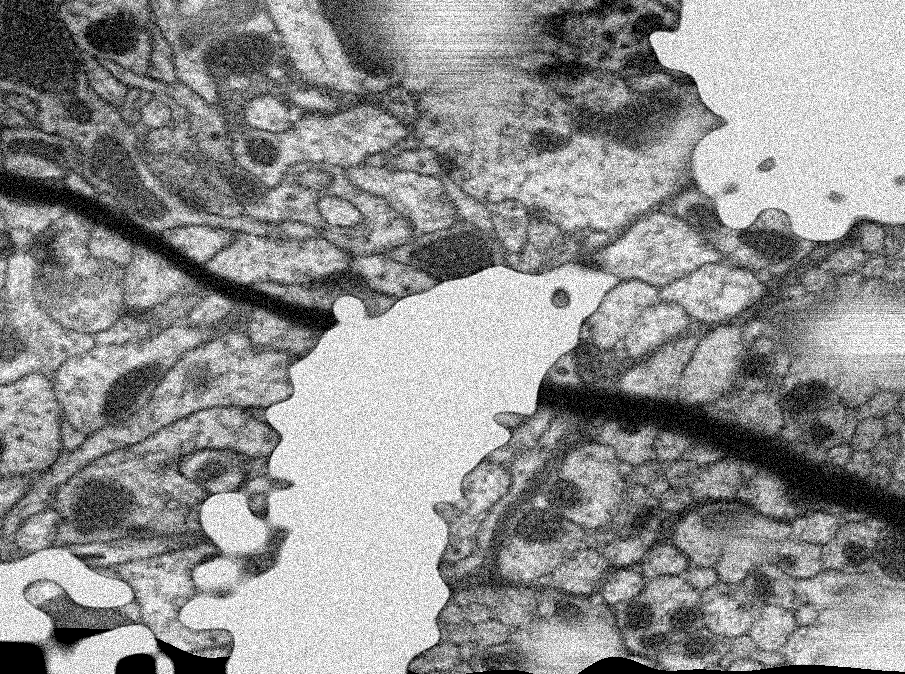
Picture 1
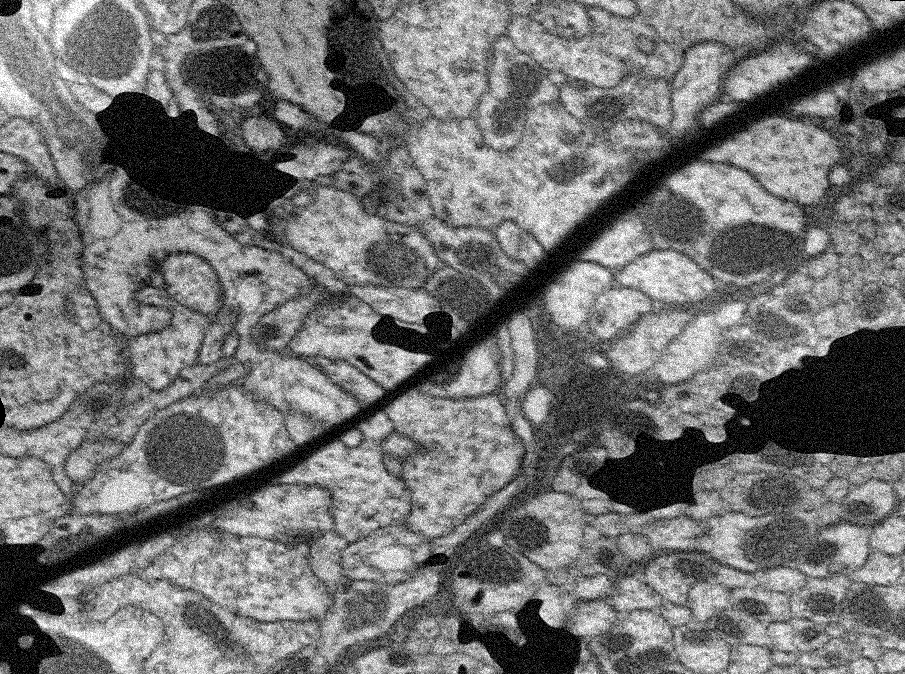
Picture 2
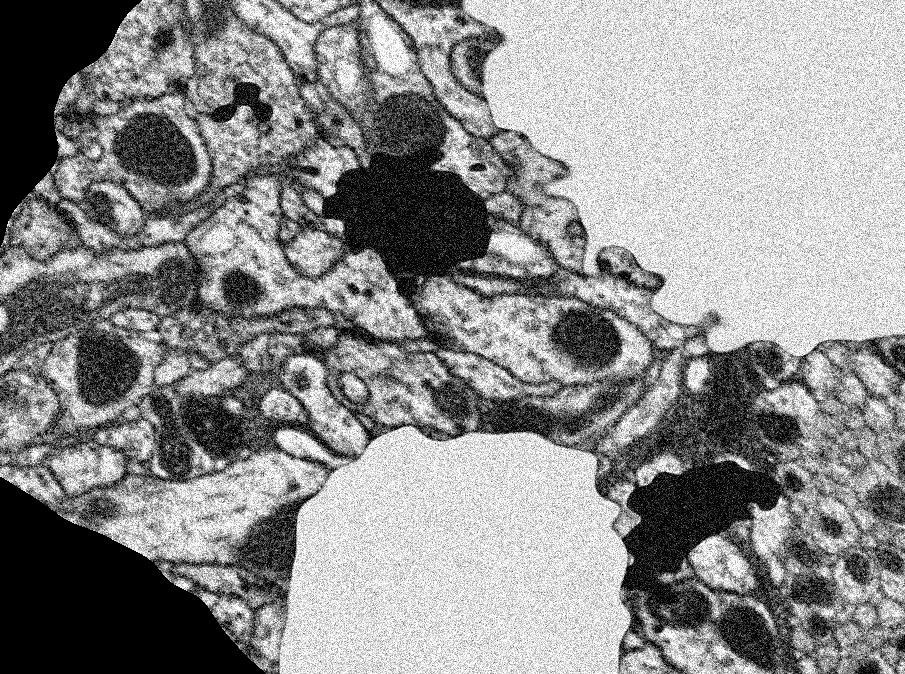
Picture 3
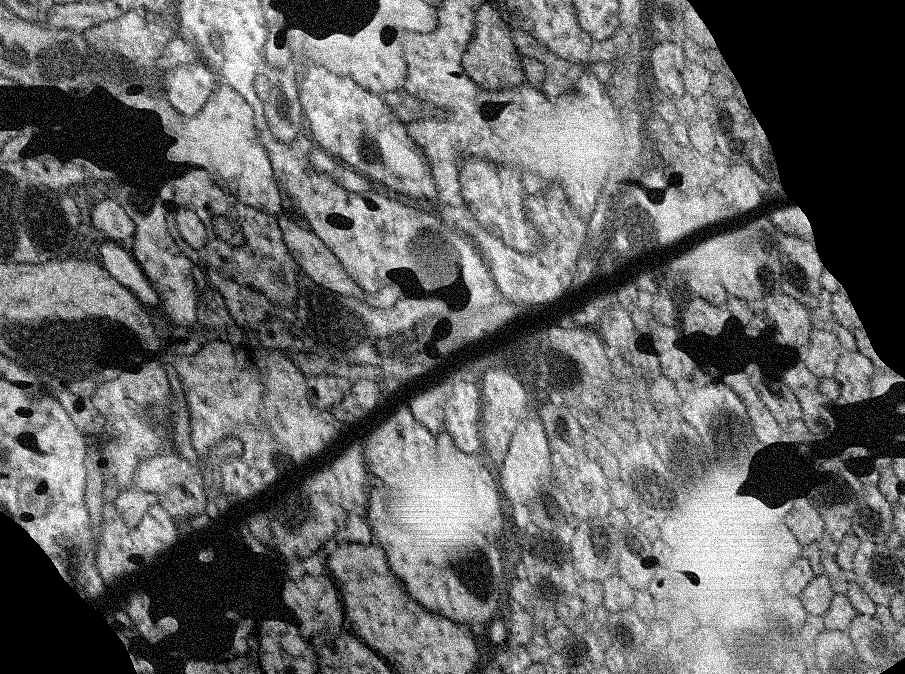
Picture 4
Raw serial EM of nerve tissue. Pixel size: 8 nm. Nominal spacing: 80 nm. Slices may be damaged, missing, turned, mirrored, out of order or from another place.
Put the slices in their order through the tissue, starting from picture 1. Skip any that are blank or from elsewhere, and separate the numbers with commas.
1, 4, 3, 2

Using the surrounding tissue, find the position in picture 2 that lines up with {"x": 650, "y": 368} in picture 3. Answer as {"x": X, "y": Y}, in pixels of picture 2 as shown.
{"x": 497, "y": 379}

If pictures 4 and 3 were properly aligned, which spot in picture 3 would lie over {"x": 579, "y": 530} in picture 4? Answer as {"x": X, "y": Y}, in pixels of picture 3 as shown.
{"x": 835, "y": 563}

